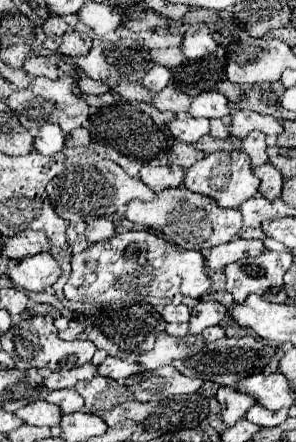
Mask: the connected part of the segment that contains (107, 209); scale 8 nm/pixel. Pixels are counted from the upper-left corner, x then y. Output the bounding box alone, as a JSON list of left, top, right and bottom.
[46,159,154,223]

